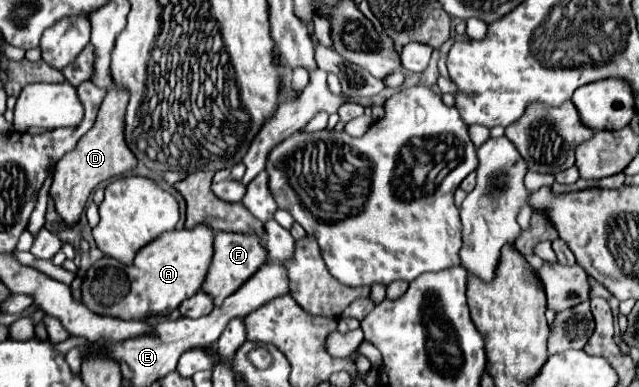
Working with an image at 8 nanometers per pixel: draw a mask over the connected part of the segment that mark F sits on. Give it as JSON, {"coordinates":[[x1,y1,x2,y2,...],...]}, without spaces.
{"coordinates":[[215,233,215,251,207,279,203,281,203,291,213,297,215,305,221,305,231,293,235,293,263,263,267,261,267,251,255,235,237,235,237,233]]}

